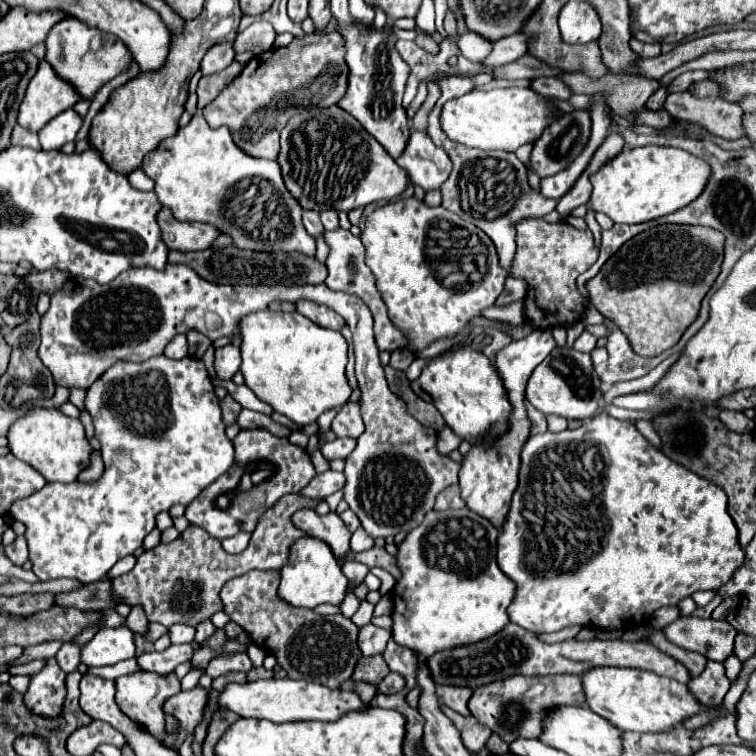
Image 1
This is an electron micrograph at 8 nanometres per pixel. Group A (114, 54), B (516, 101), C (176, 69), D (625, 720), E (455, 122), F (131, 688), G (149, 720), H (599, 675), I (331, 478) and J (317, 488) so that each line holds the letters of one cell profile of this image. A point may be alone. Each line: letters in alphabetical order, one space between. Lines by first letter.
A
B E
C
D H
F G
I J

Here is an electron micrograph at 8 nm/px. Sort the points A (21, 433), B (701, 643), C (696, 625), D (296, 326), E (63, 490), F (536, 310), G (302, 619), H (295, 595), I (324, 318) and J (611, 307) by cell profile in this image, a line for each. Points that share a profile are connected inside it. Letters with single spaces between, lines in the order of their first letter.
A
B C
D
E
F
G
H
I
J

